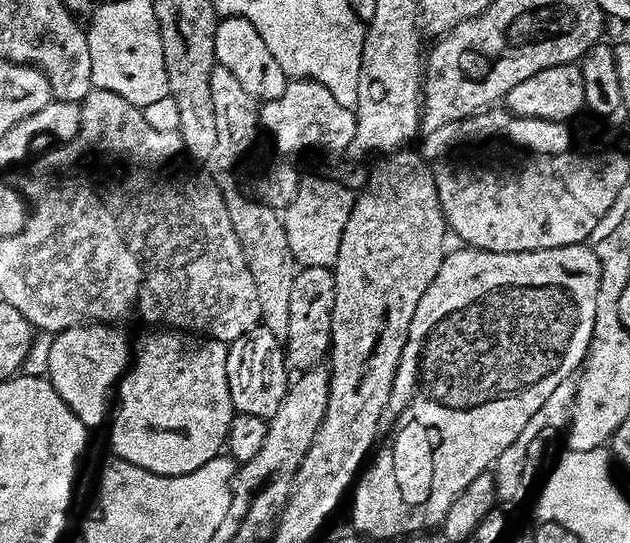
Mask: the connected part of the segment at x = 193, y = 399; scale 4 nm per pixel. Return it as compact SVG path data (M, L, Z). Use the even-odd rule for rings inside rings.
M71 317L42 334L37 381L69 414L76 416L88 432L97 436L105 449L139 471L164 478L185 478L211 465L219 457L232 413L223 343L208 340L203 343L204 348L190 348L176 332L158 332L162 334L151 337L138 330L126 332L114 326L101 326L86 318L89 317ZM138 346L141 348L136 354L132 372L126 373L130 366L130 352L136 351ZM115 386L117 408L108 428L102 424L108 416L108 404Z

